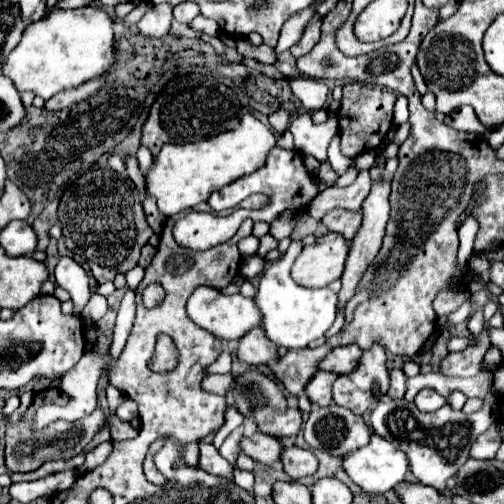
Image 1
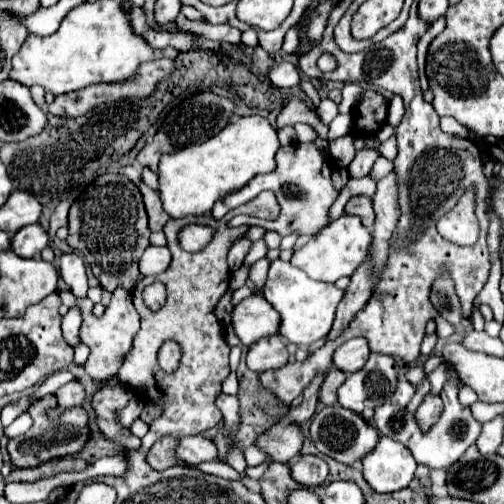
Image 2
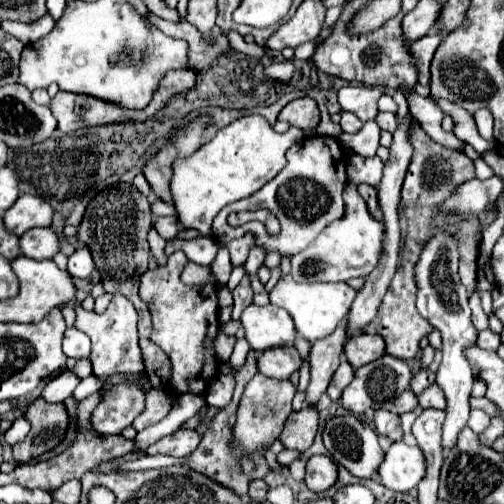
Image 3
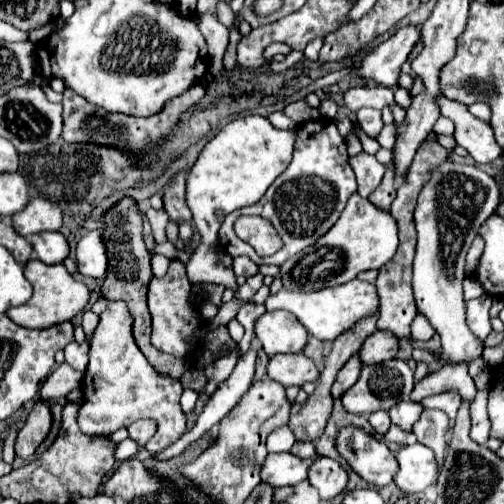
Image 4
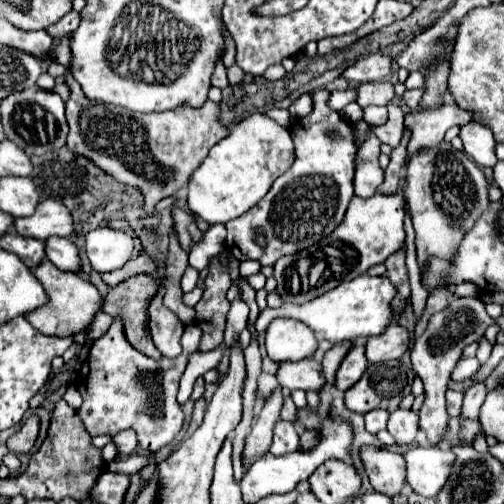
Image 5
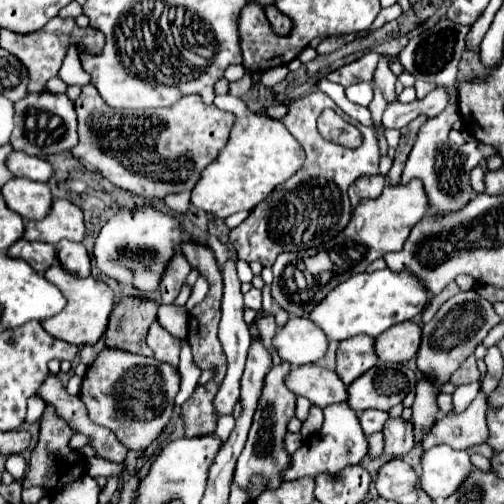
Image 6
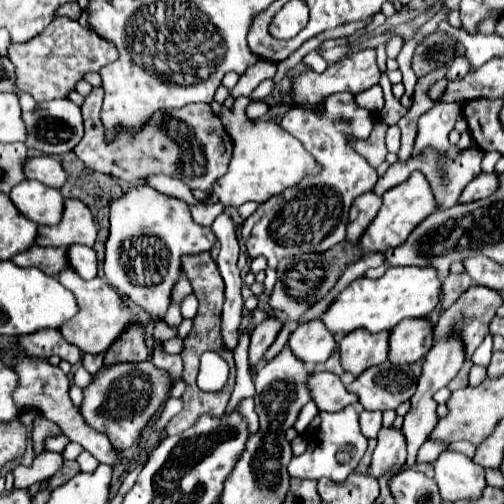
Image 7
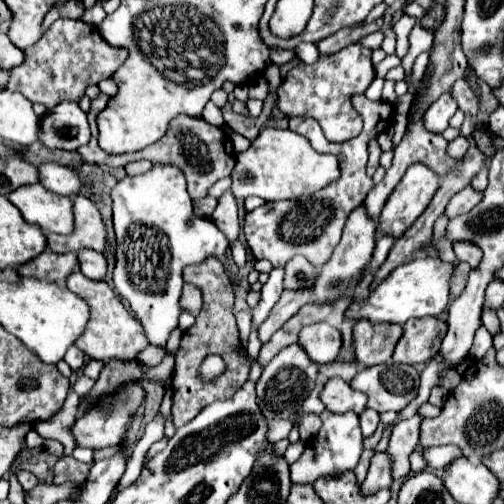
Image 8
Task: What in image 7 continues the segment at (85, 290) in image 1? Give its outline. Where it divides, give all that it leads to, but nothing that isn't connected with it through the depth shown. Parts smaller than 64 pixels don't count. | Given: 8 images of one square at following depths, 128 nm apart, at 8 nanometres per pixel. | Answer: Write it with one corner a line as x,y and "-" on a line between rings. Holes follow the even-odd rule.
138,184
124,196
116,198
110,206
110,236
106,240
106,250
104,250
104,254
106,254
104,256
104,274
118,292
126,294
138,306
146,308
154,320
162,320
164,312
170,304
170,290
180,276
180,256
210,250
214,246
214,242
216,242
214,232
192,220
186,202
166,196
166,194
160,194
154,188
150,188
148,184

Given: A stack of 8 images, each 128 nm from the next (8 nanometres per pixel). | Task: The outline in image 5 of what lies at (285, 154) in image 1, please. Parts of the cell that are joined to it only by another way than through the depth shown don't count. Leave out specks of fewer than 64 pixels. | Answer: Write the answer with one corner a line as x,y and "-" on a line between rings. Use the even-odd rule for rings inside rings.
328,90
314,92
314,110
296,120
290,128
296,148
292,168
272,184
268,194
248,212
248,216
226,222
228,236
224,246
236,260
258,260
262,266
274,266
278,258
308,248
308,236
312,246
342,222
346,206
354,196
356,146
350,122
326,106
328,96
-
252,228
264,228
268,248
254,244

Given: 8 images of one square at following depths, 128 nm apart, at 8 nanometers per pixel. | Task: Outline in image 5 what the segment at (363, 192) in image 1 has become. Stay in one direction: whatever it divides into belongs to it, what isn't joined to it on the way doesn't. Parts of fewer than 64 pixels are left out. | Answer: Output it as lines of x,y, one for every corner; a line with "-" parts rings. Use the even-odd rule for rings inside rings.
366,106
364,108
364,120
372,126
380,126
388,120
388,110
386,106

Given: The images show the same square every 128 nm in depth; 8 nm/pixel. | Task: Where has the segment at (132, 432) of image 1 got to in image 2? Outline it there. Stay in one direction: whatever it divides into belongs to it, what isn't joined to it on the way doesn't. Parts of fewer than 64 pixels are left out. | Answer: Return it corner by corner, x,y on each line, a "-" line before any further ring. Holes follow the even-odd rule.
118,384
116,388
100,388
92,398
92,406
94,412
98,414
100,430
104,432
106,438
114,440
124,449
137,449
141,444
141,439
134,436
130,428
124,428
116,420
116,412
120,412
120,408
126,408
126,404
132,398
134,398
132,388
124,384

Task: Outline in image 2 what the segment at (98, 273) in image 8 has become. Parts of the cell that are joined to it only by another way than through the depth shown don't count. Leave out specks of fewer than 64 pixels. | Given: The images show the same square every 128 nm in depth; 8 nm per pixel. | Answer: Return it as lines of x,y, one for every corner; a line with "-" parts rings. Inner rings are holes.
38,224
20,228
12,236
12,250
22,258
34,258
48,246
48,234

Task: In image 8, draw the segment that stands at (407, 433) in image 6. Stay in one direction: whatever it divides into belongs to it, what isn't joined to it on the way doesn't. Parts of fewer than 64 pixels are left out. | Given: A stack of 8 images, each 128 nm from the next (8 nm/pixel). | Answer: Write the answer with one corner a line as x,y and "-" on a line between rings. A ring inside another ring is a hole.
376,452
370,460
368,476
362,484
364,494
372,494
380,488
388,488
392,484
392,456
386,452

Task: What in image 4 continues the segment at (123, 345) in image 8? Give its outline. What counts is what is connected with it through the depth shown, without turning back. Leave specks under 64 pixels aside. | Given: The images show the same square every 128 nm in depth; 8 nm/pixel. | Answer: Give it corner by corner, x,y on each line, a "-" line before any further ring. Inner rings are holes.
30,260
24,266
24,276
32,284
34,294
28,300
28,304
10,308
6,312
12,322
22,324
24,328
48,328
52,324
72,320
78,312
82,312
86,308
86,304
90,300
90,292
86,288
86,284
76,280
62,264
48,266
48,264
40,264
40,260

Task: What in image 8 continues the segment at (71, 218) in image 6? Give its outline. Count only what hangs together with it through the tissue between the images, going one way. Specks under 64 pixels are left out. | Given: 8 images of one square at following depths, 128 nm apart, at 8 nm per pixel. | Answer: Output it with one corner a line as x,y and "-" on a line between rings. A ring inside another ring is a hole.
74,196
72,204
74,204
74,230
72,230
72,234
68,234
68,236
46,234
48,248
58,254
78,252
82,248
102,252
104,244
106,244
106,228
100,218
100,212
84,196

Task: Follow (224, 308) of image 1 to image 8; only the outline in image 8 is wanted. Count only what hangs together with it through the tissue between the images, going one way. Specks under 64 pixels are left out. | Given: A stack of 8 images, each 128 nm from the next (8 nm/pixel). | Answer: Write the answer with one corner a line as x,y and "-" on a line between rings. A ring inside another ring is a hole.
318,322
300,330
298,344
304,348
310,360
314,360
316,364
324,364
336,360
342,346
342,336
334,326

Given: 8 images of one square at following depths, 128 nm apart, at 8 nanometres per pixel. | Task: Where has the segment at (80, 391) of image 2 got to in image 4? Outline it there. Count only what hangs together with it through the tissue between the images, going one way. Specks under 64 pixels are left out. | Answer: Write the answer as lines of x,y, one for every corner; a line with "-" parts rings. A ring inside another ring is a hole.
60,364
42,384
40,388
40,396
42,400
58,400
58,398
66,398
68,392
78,390
82,384
84,372
74,370
70,364

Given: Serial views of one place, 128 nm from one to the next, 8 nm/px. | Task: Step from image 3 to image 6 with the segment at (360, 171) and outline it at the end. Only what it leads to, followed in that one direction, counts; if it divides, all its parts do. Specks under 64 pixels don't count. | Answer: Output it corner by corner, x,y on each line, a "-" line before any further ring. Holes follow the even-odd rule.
374,86
374,100
372,100
372,104
368,106
368,110
372,112
372,128
374,128
374,132
378,132
378,130
382,128
380,118
382,118
384,108
386,108
386,100
384,100
382,92
380,92
380,90
-
380,174
360,176
360,180
356,180
348,190
352,206
356,206
360,200
366,200
366,198
378,198
382,194
382,188
384,188
384,176

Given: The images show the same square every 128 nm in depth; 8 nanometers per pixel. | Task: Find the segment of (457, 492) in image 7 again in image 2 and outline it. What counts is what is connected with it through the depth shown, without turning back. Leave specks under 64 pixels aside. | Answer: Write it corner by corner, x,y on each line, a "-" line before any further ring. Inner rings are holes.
380,436
376,448
362,460
362,474
374,492
396,492
408,486
416,466
404,444

